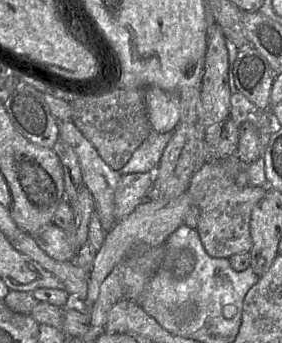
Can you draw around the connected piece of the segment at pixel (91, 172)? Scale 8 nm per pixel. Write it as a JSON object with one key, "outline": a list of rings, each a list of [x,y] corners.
{"outline":[[[58,121],[59,138],[75,151],[85,186],[95,200],[95,213],[101,226],[108,232],[116,224],[114,217],[114,197],[120,174],[111,169],[100,157],[72,121]]]}

